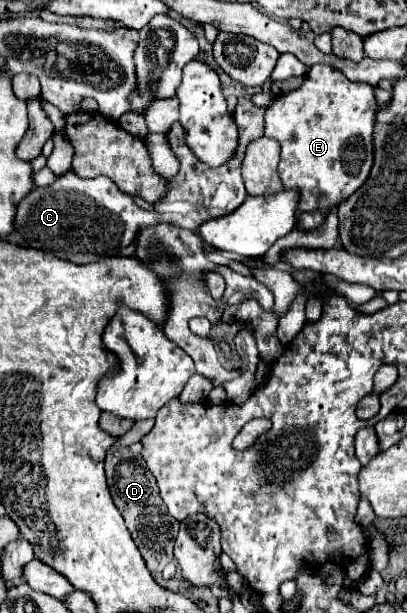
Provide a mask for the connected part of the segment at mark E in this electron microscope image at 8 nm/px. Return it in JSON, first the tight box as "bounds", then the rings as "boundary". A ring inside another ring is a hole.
{"bounds":[264,65,378,215],"boundary":[[[314,65],[310,67],[310,71],[306,73],[306,79],[302,83],[302,87],[276,97],[268,107],[266,107],[266,121],[264,121],[264,135],[270,139],[276,139],[280,143],[280,165],[278,165],[278,173],[282,179],[282,185],[286,191],[298,191],[300,199],[298,199],[298,213],[310,213],[310,211],[324,211],[326,215],[338,207],[340,203],[344,203],[354,191],[358,191],[362,187],[362,183],[368,179],[370,169],[374,165],[374,155],[372,155],[372,131],[374,131],[374,121],[376,121],[376,111],[378,105],[374,101],[374,89],[366,83],[352,83],[350,79],[346,79],[338,69],[330,67],[330,65]]]}

